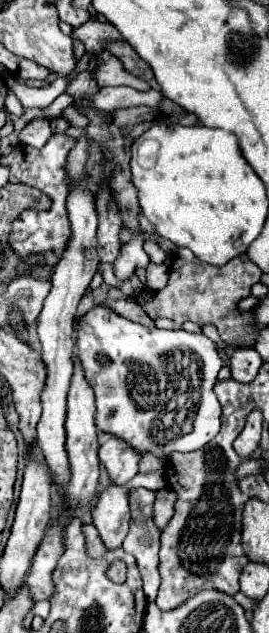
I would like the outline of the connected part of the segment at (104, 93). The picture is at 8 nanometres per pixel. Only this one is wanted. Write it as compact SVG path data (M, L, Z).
M106 87L100 89L94 95L94 107L102 111L114 111L114 109L124 109L124 107L136 107L136 105L150 105L150 107L160 107L164 101L164 95L160 91L136 91L132 87Z

